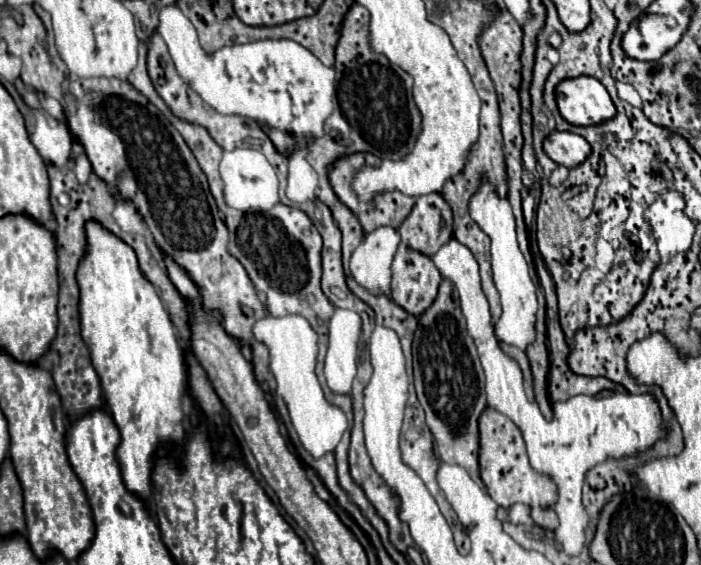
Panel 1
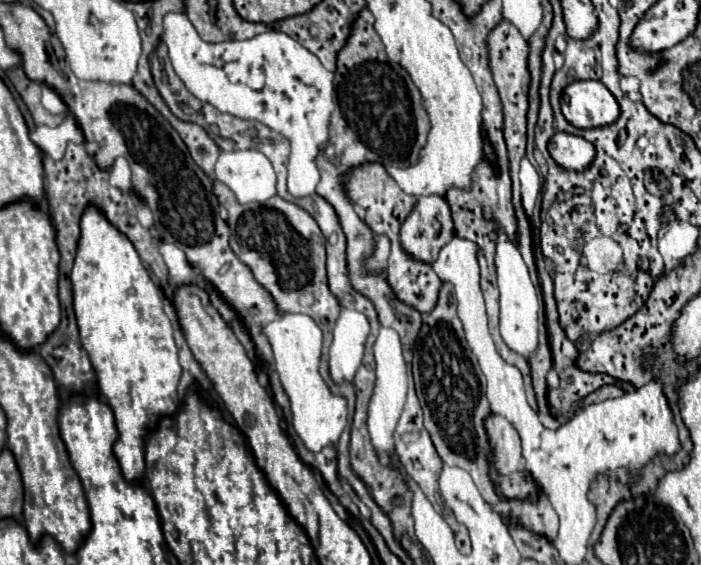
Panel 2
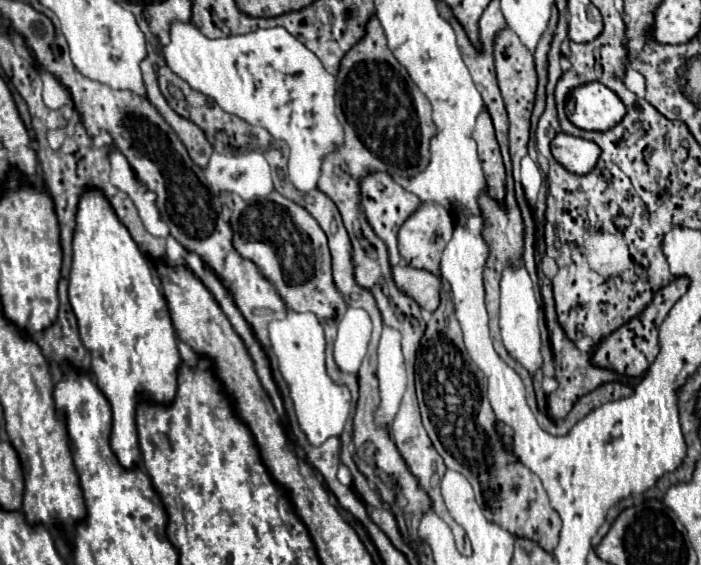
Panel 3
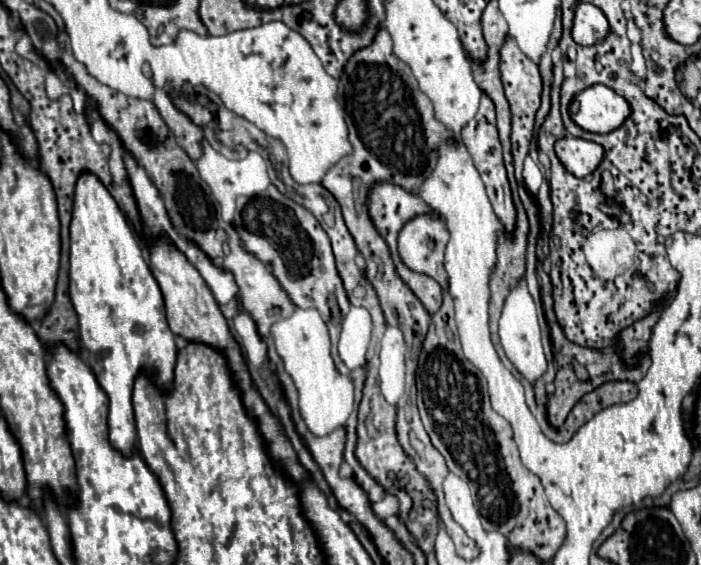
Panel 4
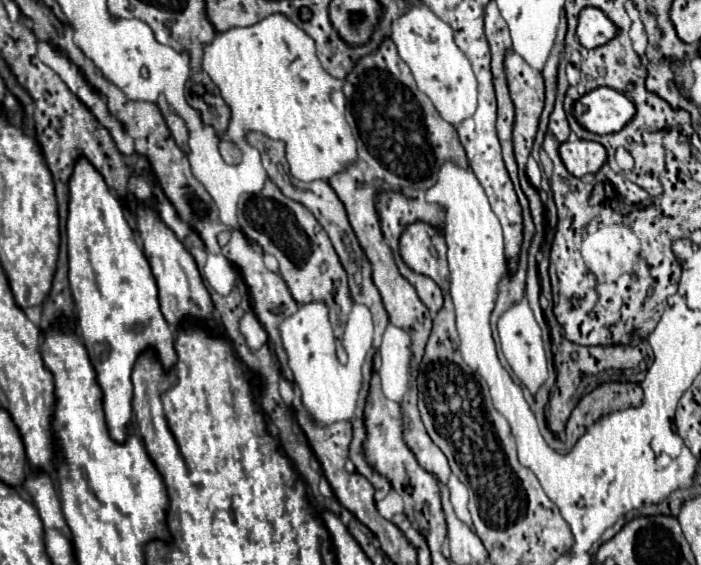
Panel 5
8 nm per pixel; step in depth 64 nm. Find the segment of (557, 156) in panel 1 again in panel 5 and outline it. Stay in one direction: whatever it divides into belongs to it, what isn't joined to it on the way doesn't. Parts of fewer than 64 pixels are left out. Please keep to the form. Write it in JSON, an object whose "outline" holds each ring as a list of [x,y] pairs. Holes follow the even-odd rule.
{"outline":[[[566,140],[560,144],[560,158],[570,174],[582,178],[600,170],[600,166],[606,162],[606,148],[598,142]]]}

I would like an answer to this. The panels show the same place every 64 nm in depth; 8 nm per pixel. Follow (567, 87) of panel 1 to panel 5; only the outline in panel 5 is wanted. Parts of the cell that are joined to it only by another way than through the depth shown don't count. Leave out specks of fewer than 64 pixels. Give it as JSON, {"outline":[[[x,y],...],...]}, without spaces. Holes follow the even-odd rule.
{"outline":[[[600,86],[580,98],[584,112],[576,116],[578,124],[594,134],[612,134],[622,130],[634,116],[634,104],[620,92]]]}

